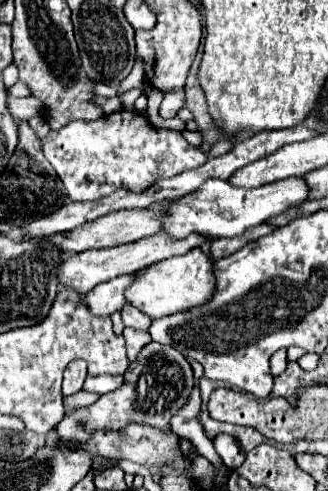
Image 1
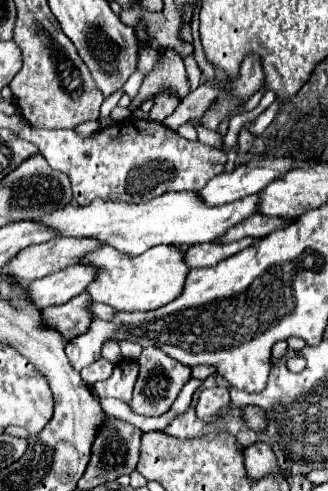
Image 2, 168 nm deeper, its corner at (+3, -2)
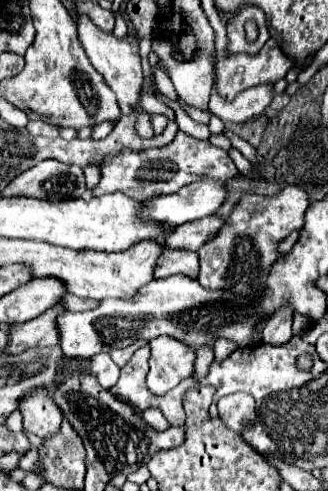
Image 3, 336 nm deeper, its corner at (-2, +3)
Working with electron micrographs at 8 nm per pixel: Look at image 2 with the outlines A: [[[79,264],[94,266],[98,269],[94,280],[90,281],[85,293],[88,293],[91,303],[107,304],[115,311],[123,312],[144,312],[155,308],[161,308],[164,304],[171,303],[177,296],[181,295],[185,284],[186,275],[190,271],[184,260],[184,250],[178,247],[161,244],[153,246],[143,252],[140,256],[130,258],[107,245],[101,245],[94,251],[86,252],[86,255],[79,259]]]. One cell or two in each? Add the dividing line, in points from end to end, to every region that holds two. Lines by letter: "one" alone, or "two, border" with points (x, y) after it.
A: one

